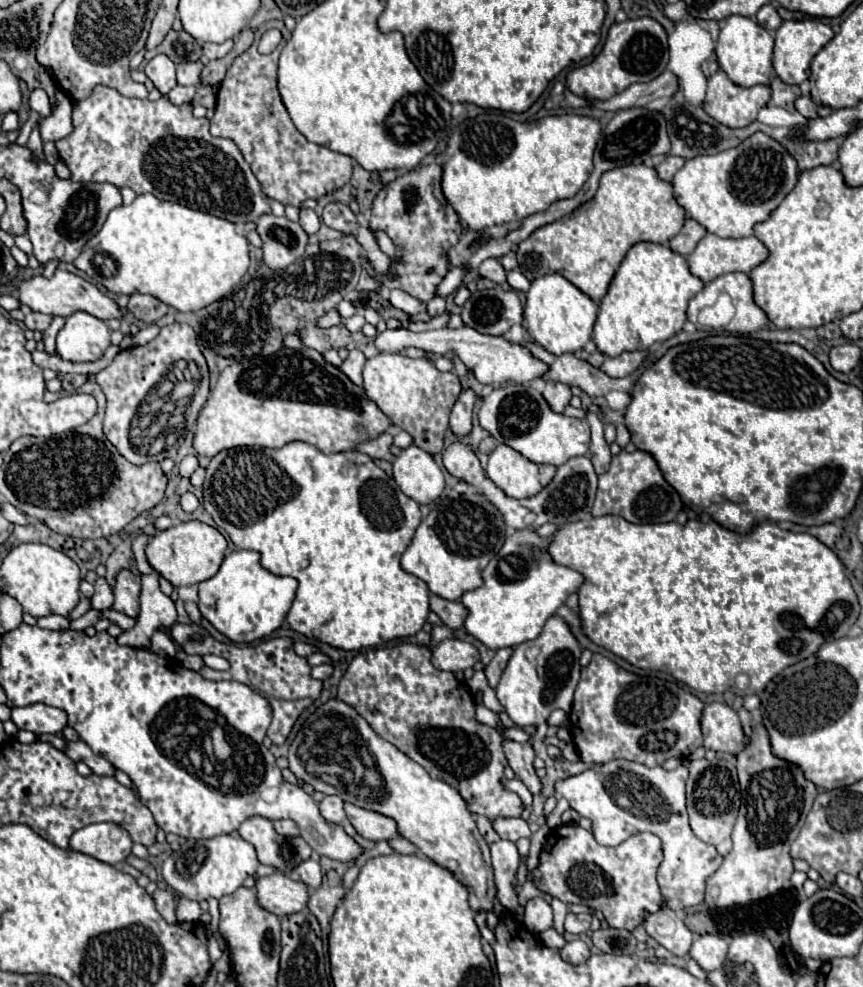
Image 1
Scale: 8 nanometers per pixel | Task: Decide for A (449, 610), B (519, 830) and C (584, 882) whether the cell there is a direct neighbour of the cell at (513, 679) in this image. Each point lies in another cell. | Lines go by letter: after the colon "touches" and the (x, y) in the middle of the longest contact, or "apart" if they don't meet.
A: apart
B: apart
C: apart

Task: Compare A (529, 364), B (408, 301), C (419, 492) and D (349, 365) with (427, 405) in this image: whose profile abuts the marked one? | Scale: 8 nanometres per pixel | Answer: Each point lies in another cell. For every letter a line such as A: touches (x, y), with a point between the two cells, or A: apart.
A: touches (390, 352)
B: apart
C: touches (423, 449)
D: touches (362, 372)

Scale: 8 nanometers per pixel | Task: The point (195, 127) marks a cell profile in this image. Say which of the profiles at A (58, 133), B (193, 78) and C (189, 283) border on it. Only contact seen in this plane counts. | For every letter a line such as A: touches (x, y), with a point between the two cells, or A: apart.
A: touches (72, 124)
B: apart
C: touches (189, 207)

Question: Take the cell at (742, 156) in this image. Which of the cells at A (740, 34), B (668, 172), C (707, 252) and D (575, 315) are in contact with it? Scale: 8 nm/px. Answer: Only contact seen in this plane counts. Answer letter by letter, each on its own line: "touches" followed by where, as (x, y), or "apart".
A: apart
B: touches (677, 171)
C: touches (728, 237)
D: apart

